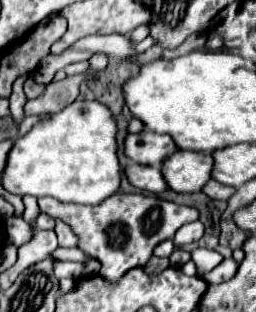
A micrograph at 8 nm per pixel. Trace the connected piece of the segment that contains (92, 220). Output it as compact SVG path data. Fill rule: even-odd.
M116 193L104 199L100 205L74 205L54 201L52 197L42 197L38 199L38 205L40 211L62 219L76 231L80 237L80 249L98 259L102 263L100 275L110 277L112 281L120 279L134 267L144 267L158 243L172 239L182 225L198 219L198 211L194 207L176 205L142 193Z

